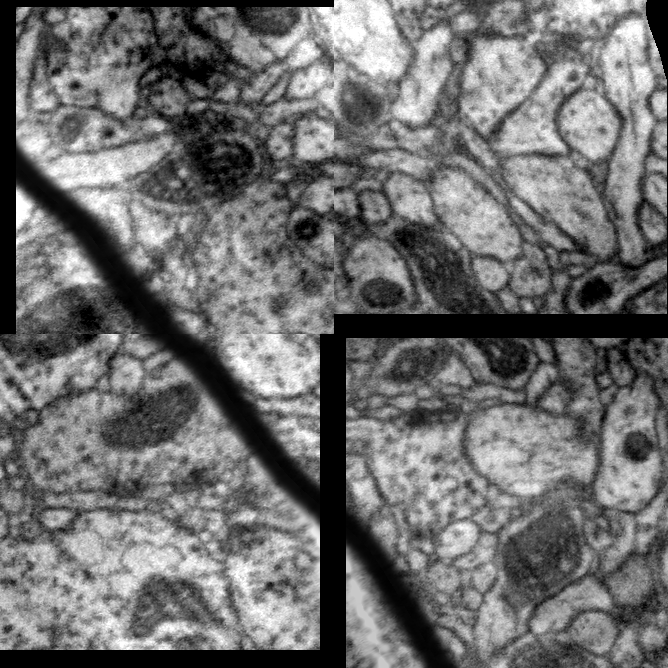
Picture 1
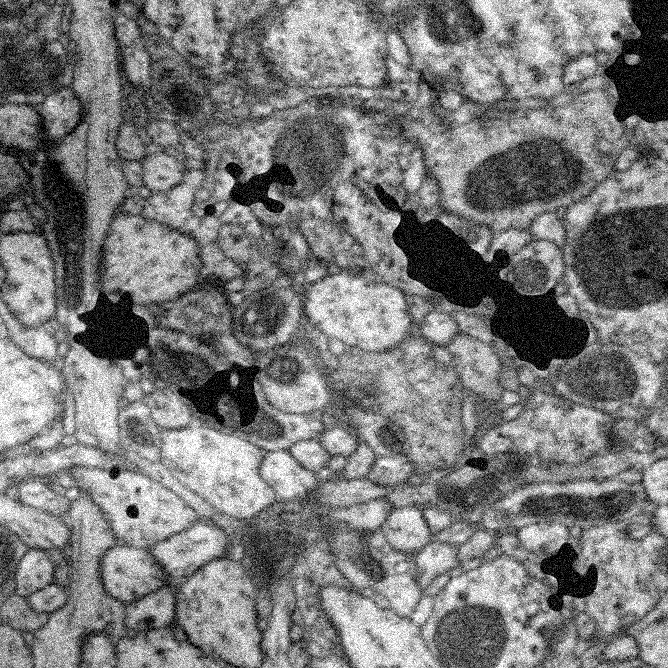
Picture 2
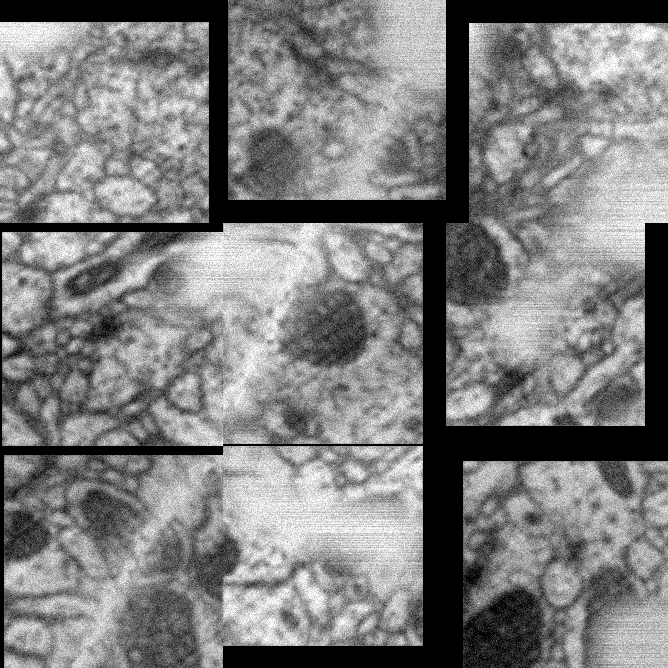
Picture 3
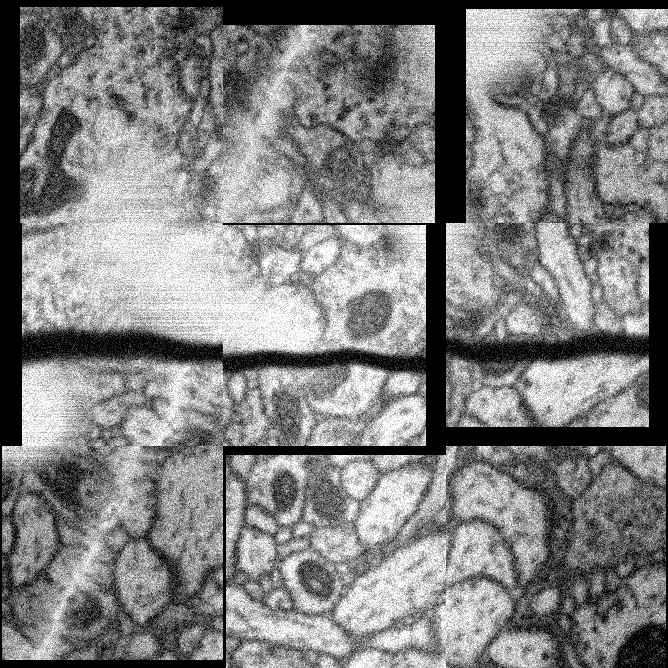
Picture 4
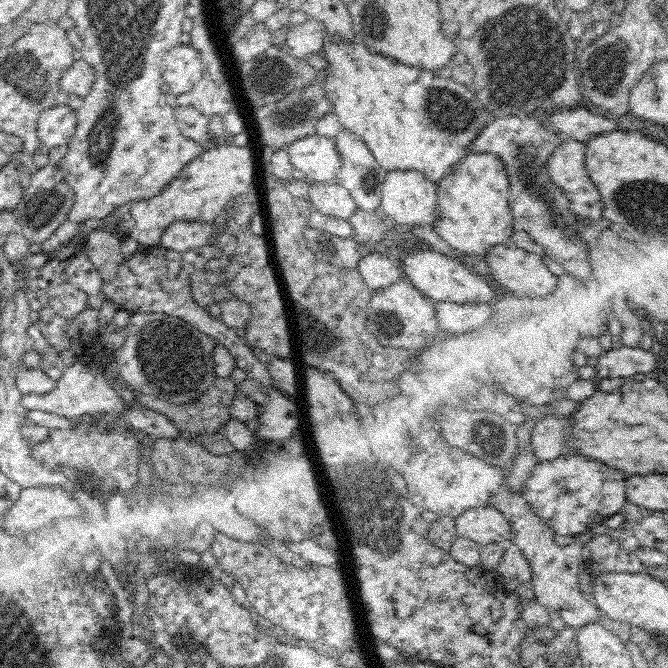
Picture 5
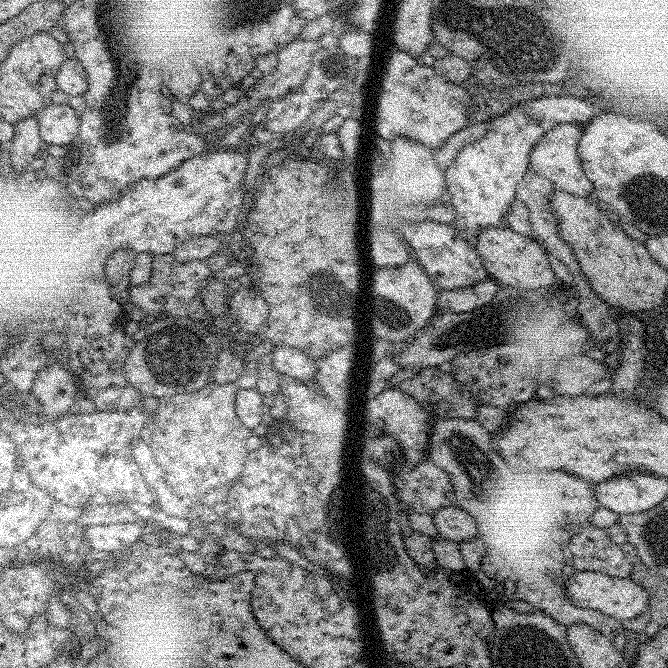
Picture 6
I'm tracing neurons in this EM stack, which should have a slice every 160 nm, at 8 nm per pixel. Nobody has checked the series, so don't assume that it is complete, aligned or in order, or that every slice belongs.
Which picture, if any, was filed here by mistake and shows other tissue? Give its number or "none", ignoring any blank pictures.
none

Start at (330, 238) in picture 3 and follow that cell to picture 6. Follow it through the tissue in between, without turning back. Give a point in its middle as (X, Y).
(294, 362)

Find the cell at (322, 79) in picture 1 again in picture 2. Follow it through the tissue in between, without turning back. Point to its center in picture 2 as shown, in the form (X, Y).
(433, 558)

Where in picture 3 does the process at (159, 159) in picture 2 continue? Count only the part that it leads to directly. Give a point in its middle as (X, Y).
(122, 195)

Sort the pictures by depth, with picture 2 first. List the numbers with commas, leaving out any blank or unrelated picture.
2, 1, 4, 6, 5, 3

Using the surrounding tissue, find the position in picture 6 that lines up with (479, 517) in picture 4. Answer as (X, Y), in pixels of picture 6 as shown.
(508, 159)

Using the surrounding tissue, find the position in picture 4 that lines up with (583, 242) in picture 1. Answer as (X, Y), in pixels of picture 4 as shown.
(370, 589)

